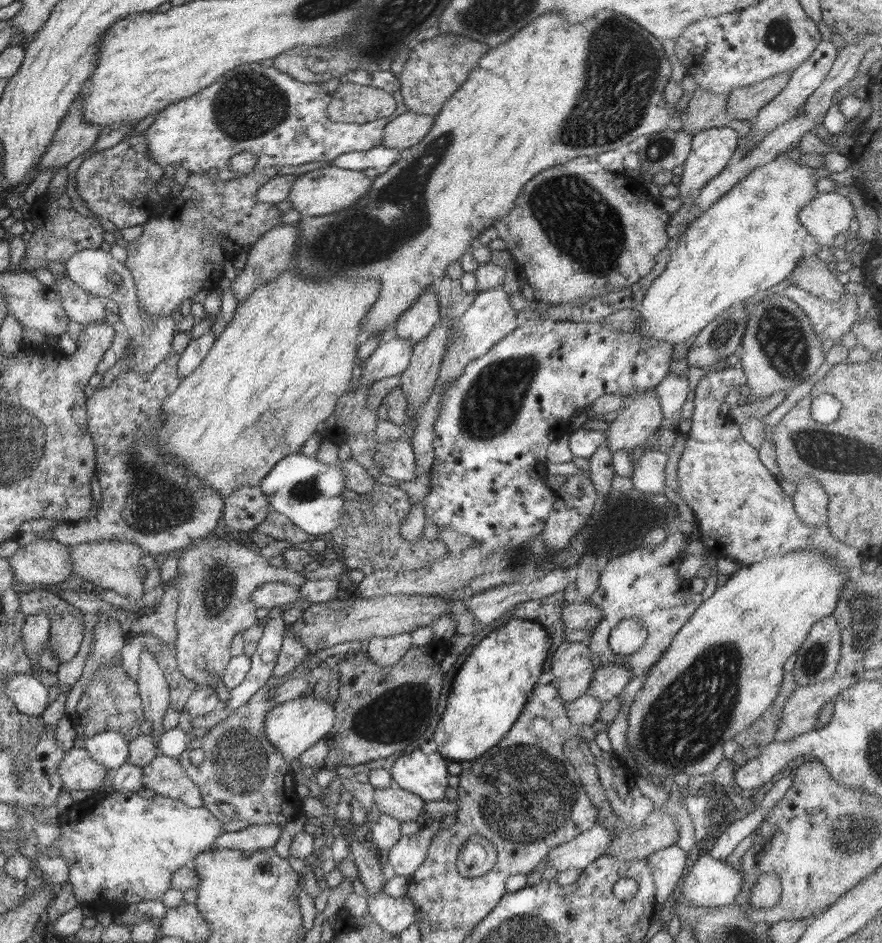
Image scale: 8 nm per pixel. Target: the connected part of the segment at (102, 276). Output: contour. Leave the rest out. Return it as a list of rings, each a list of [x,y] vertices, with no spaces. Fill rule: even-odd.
[[[84,249],[64,261],[64,264],[67,275],[80,288],[83,288],[88,294],[112,300],[118,305],[121,310],[121,321],[126,325],[129,340],[135,344],[135,352],[130,360],[129,368],[144,372],[144,375],[152,373],[172,351],[171,344],[176,334],[174,331],[176,324],[172,316],[150,321],[150,317],[140,307],[140,298],[130,269],[123,262],[116,260],[109,252],[102,249]]]

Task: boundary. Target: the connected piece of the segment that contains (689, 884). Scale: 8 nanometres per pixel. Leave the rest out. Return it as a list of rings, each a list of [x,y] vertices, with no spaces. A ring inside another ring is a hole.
[[[702,852],[691,868],[687,869],[676,891],[684,901],[689,901],[694,906],[706,908],[728,906],[735,902],[736,895],[743,890],[743,876],[737,868],[738,865],[726,865],[724,861],[712,858],[708,852]]]

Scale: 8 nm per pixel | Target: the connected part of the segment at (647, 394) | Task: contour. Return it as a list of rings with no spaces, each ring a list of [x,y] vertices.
[[[654,387],[648,391],[642,391],[617,411],[617,418],[607,427],[606,443],[610,452],[634,450],[653,441],[664,418],[667,417],[653,390]]]

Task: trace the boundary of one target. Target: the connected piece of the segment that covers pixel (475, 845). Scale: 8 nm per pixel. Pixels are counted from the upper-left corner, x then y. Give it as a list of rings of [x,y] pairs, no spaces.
[[[472,835],[459,851],[457,869],[464,878],[476,878],[492,870],[496,860],[496,847],[484,836]]]

